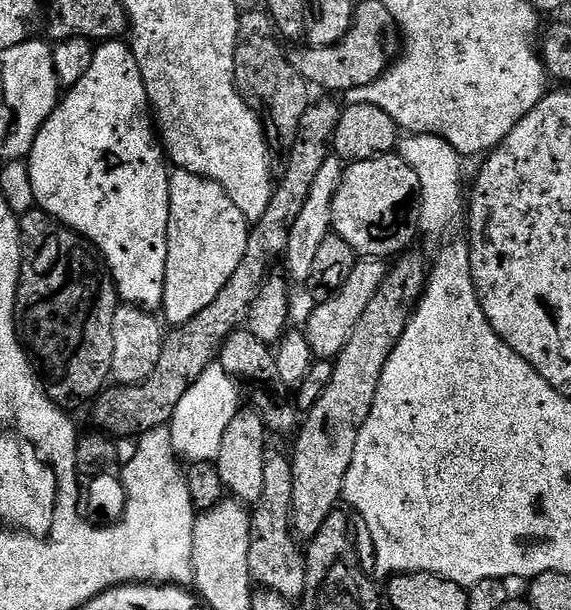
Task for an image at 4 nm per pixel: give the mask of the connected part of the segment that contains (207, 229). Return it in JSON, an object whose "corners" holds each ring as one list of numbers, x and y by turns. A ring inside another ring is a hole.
{"corners":[[173,169,168,183,170,220,162,314,173,322,173,327,179,328,198,316,202,308,214,304,214,296,234,276,246,252,250,223,242,216,238,204,214,180]]}

